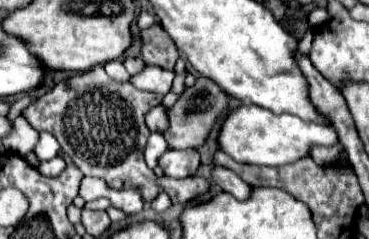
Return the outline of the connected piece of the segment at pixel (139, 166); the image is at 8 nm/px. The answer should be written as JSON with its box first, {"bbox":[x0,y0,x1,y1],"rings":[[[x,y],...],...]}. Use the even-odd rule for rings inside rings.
{"bbox":[23,65,209,203],"rings":[[[103,65],[93,67],[87,73],[73,75],[43,97],[33,101],[23,115],[37,131],[51,133],[65,155],[83,171],[83,175],[103,179],[111,189],[141,189],[143,203],[151,203],[159,193],[167,193],[173,203],[187,203],[197,195],[203,195],[209,187],[203,177],[157,177],[143,159],[143,149],[149,139],[149,129],[145,125],[145,113],[159,105],[163,95],[139,91],[129,83],[113,81]]]}

